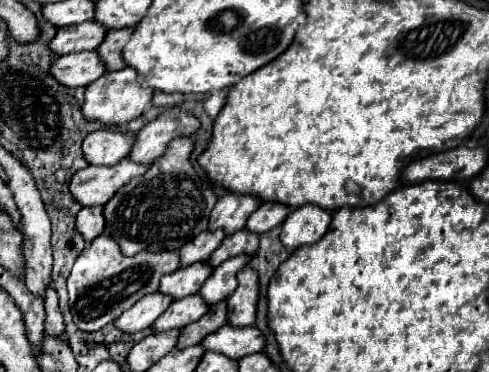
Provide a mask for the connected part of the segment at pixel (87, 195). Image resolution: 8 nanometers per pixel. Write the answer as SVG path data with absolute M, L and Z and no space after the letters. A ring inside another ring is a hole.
M123 159L111 167L85 167L71 177L69 193L73 201L83 207L101 207L115 195L119 187L145 171L147 165L139 165L129 159Z

